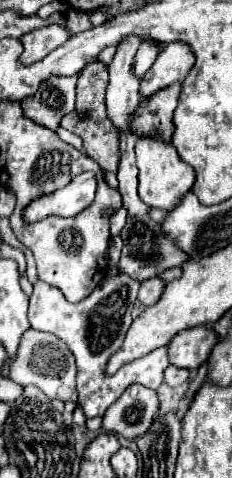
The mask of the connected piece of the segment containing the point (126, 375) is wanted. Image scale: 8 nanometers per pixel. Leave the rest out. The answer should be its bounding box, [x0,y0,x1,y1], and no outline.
[29,275,169,417]

